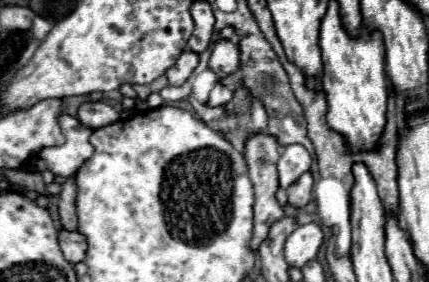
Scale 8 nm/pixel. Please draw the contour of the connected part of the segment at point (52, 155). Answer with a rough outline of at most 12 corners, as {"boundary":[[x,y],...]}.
{"boundary":[[59,115],[65,143],[41,149],[31,171],[73,177],[93,155],[91,129]]}

